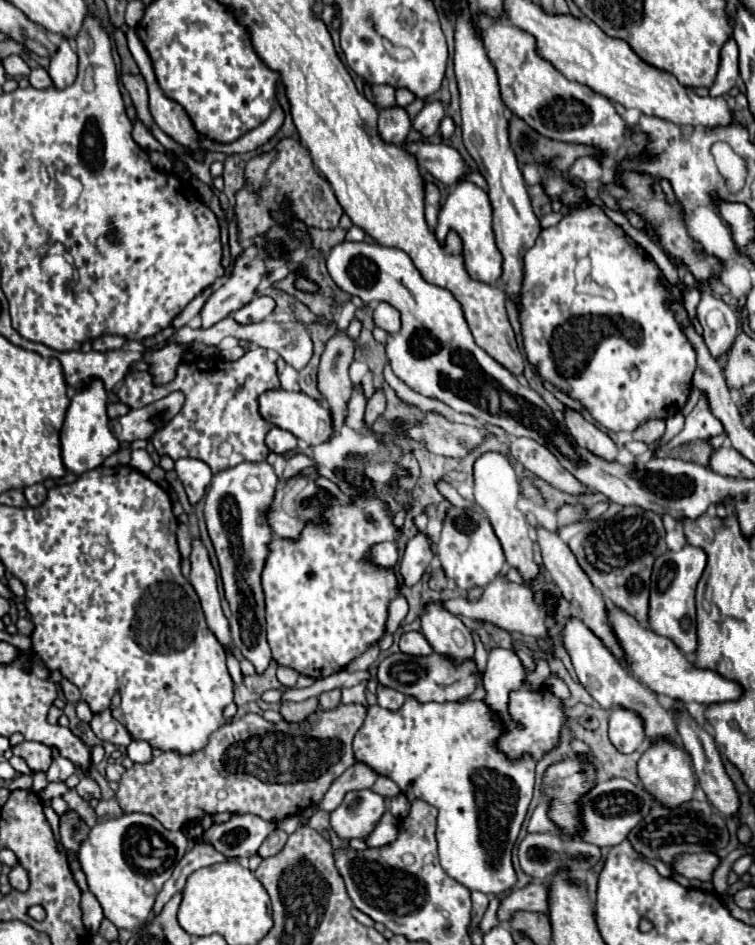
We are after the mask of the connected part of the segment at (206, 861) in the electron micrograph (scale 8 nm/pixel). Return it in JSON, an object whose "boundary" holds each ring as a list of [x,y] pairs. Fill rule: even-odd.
{"boundary":[[[194,843],[192,849],[180,859],[180,863],[176,865],[172,877],[164,883],[164,889],[158,893],[156,897],[156,905],[154,905],[154,913],[160,913],[160,909],[164,907],[164,903],[176,893],[176,891],[182,891],[184,889],[184,883],[188,879],[190,873],[194,873],[196,869],[200,867],[206,867],[206,865],[212,865],[212,863],[218,863],[218,861],[226,861],[226,859],[232,859],[232,857],[226,857],[222,855],[220,851],[216,851],[210,843]]]}

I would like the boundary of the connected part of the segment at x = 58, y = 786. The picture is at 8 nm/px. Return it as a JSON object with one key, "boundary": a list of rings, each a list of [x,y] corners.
{"boundary":[[[50,783],[50,785],[40,793],[40,797],[42,797],[42,799],[52,799],[52,797],[64,795],[66,791],[68,791],[68,787],[66,787],[64,783]]]}

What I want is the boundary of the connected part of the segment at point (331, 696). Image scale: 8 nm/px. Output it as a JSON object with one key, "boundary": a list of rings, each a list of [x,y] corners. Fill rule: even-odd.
{"boundary":[[[334,689],[334,691],[328,691],[328,693],[322,693],[318,699],[320,699],[320,705],[322,705],[324,709],[338,707],[338,705],[340,705],[340,689]]]}

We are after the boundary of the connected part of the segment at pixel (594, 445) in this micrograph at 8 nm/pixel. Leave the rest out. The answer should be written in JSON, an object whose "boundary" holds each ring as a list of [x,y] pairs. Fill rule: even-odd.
{"boundary":[[[568,409],[566,411],[566,427],[580,447],[588,449],[590,453],[602,457],[608,463],[616,461],[616,455],[618,455],[616,443],[604,431],[600,431],[598,427],[594,427],[586,419],[582,419],[580,413]]]}

